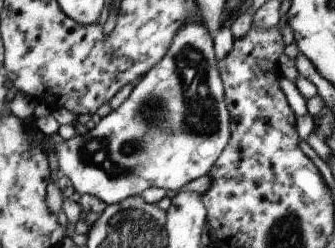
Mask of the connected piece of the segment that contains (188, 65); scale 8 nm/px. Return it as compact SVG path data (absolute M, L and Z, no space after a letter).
M183 21L161 60L147 70L129 96L106 116L96 118L94 128L83 135L74 134L56 148L58 175L66 176L79 195L90 194L106 205L139 195L152 186L177 192L183 184L207 175L230 137L229 115L212 37L202 22Z

